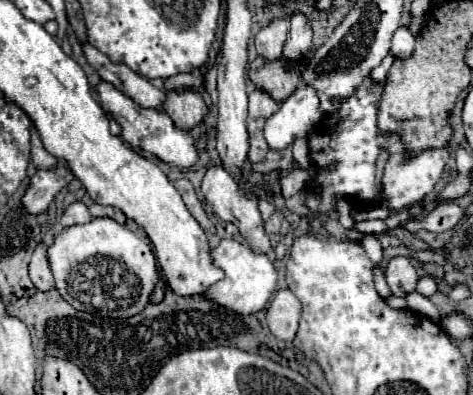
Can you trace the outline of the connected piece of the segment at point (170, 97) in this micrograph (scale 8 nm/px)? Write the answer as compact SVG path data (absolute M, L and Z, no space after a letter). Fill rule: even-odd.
M179 91L179 93L167 93L163 111L175 121L177 127L191 129L203 121L209 109L197 91Z

